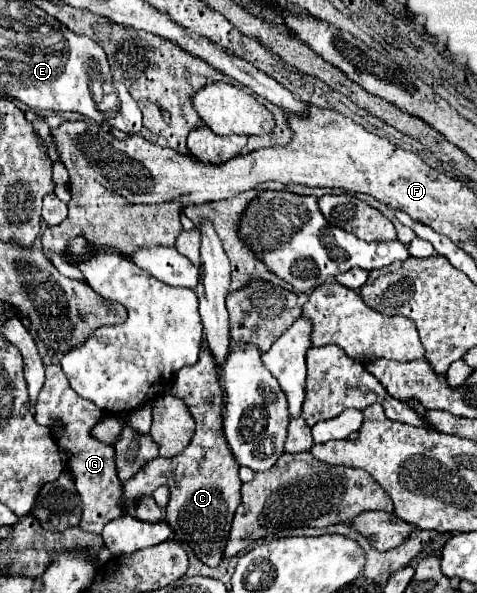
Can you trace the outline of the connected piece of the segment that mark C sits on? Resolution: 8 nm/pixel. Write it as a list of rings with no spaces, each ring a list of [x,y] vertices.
[[[205,339],[201,344],[201,352],[199,355],[199,362],[195,366],[187,366],[187,368],[181,368],[169,390],[169,394],[175,394],[177,398],[181,398],[191,416],[195,418],[195,434],[191,438],[191,442],[187,444],[187,448],[177,454],[177,456],[171,456],[171,458],[163,458],[163,456],[157,456],[153,458],[151,462],[147,462],[147,466],[143,466],[131,480],[127,480],[123,484],[123,496],[125,496],[125,512],[129,512],[131,508],[131,498],[139,498],[139,494],[151,494],[155,488],[159,488],[161,484],[165,484],[169,488],[169,504],[165,508],[165,518],[169,520],[169,524],[173,526],[173,540],[177,542],[187,542],[193,552],[197,554],[197,558],[207,564],[207,566],[219,566],[219,562],[223,560],[223,550],[225,550],[225,544],[227,544],[227,538],[229,538],[229,530],[231,530],[231,520],[233,520],[233,514],[241,502],[241,480],[239,480],[239,464],[235,462],[225,438],[223,438],[223,430],[221,430],[221,410],[219,406],[223,404],[223,390],[219,386],[219,369],[217,368],[213,356],[209,352],[209,347]]]

